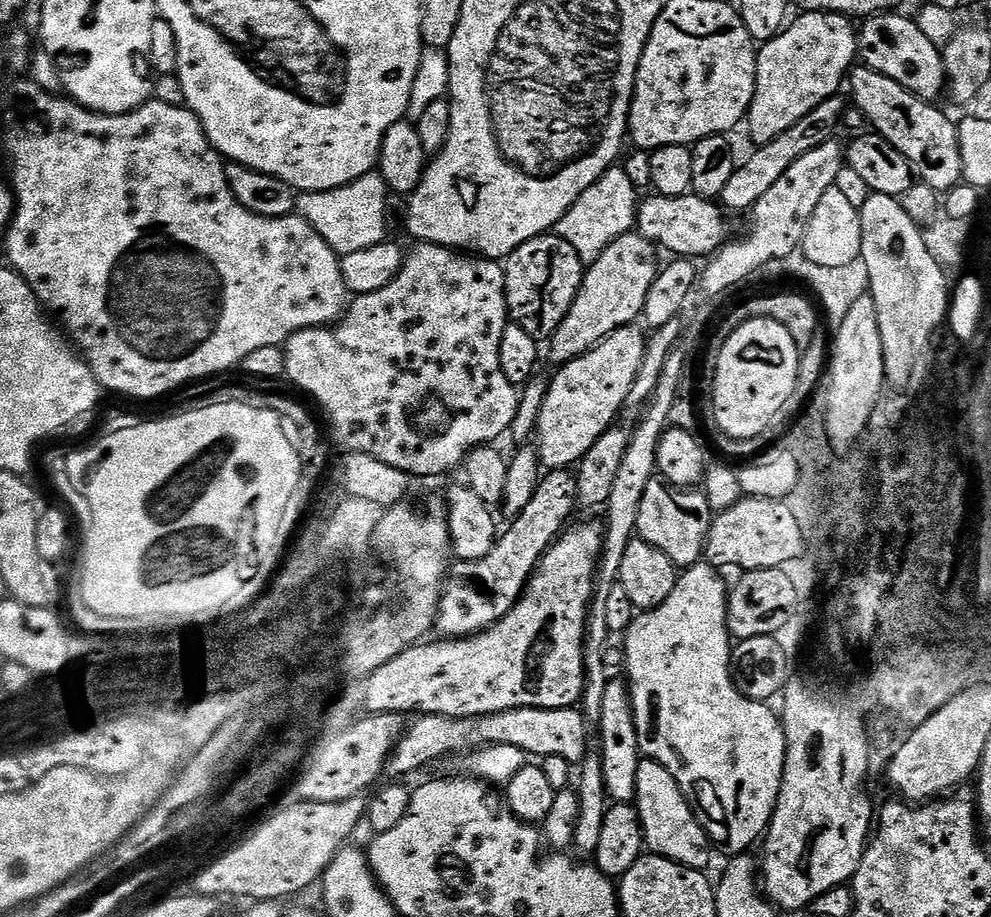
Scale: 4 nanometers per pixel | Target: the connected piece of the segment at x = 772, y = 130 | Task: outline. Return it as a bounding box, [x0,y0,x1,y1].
[746,12,858,146]

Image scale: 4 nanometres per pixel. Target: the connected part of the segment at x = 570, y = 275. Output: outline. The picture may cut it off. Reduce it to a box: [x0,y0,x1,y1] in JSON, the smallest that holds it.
[503,234,586,338]

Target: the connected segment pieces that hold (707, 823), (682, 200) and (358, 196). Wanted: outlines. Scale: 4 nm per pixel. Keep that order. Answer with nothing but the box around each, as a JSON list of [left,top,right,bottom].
[[624,562,786,854],[636,194,729,258],[296,174,389,256]]

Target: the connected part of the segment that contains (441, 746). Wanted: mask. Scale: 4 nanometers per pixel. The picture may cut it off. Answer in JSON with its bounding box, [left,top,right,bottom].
[387,707,589,778]

